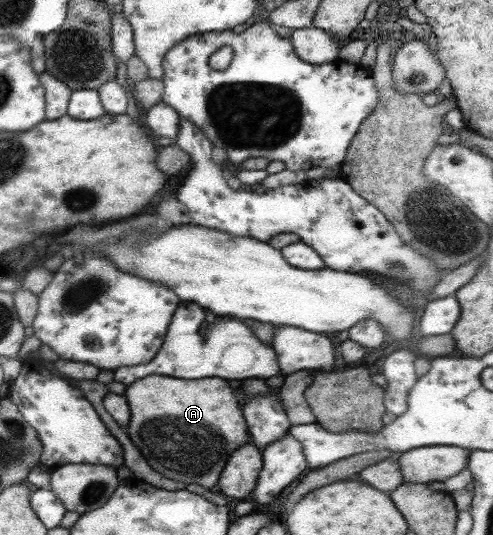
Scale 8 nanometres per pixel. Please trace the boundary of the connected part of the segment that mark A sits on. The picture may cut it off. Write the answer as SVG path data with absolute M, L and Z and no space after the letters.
M161 375L143 377L130 383L123 395L128 404L130 418L125 427L128 439L133 441L137 451L149 463L149 467L159 475L184 484L197 483L205 489L217 485L220 473L231 453L250 441L244 417L235 403L233 391L223 379L167 379Z

